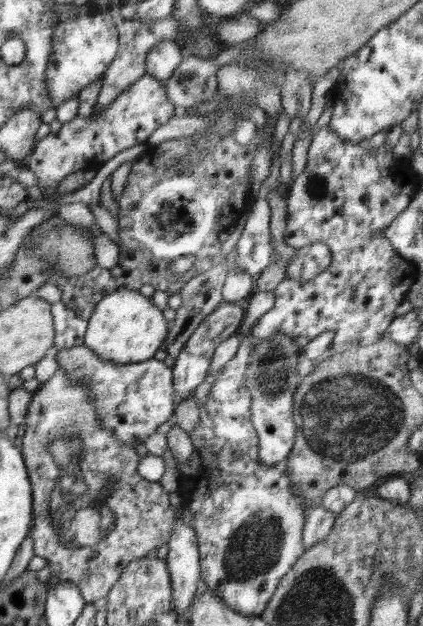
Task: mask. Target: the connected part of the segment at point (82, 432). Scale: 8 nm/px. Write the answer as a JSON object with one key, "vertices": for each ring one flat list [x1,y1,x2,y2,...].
{"vertices":[[59,365,56,373,53,373,53,376,42,384,40,389,32,393,31,404,29,404,29,408,26,410,24,422,26,435,21,438,21,443,23,443,22,454,32,486,34,518,33,528,31,528,31,539,33,539,33,553,37,557,43,557,46,561,46,566,51,571,51,578,48,582,45,582,47,590,55,587,55,585,59,585,59,583,73,583,79,589,79,593,81,593,85,603,93,604,98,599,103,599,103,597,107,596,110,588,115,585,128,563,137,558,145,557,149,551,153,551,153,549,157,549,169,541,171,532,173,532,173,526,175,526,177,511,176,507,169,503,170,493,165,491,159,482,148,481,141,477,141,474,137,473,140,457,137,454,137,450,135,450,135,446,133,444,121,444,115,438,113,430,106,429,104,425,98,424,100,419,98,419,94,407,91,406,91,403,88,403,90,389,86,385,82,385,81,381,70,379,66,369,59,367]]}

